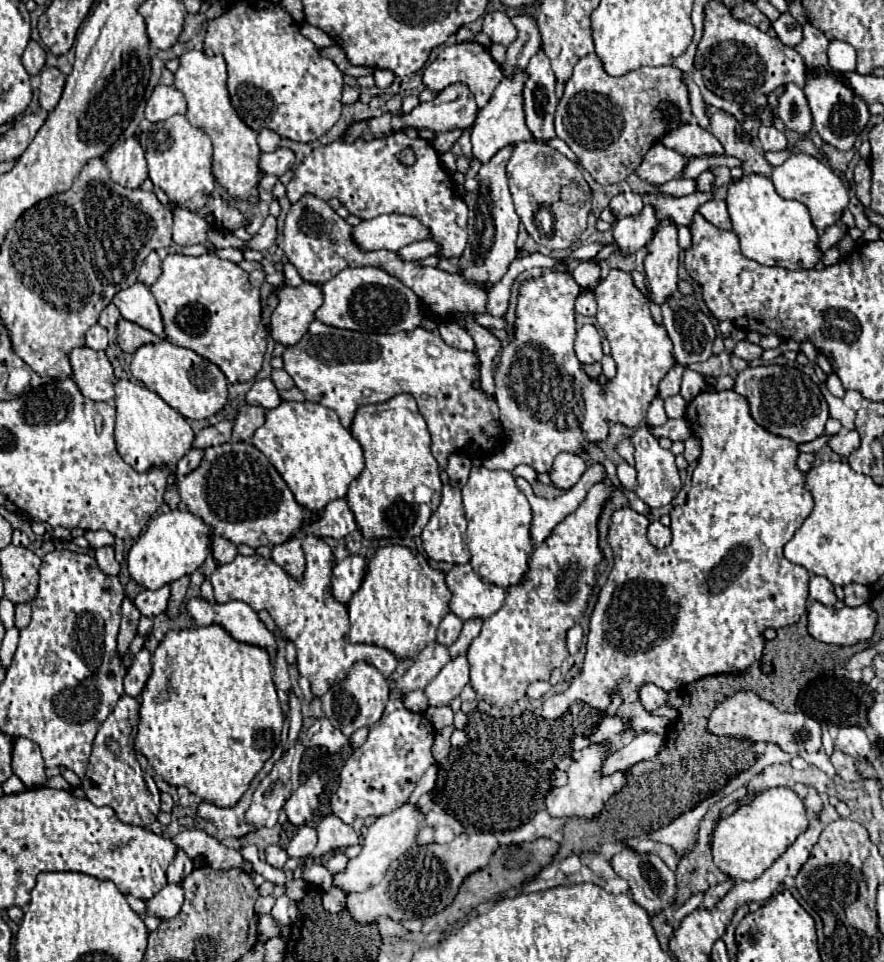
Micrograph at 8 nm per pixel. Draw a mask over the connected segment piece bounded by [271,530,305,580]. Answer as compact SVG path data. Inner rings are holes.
M301 530L301 538L293 536L287 542L277 544L271 550L273 562L279 564L291 576L295 576L295 580L301 580L303 572L305 572L305 556L303 556L303 548L301 548L301 540L303 538L305 538L305 532Z

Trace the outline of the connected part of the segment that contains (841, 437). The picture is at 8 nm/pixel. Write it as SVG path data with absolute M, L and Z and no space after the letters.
M857 430L839 432L839 434L831 436L829 446L831 446L831 450L835 450L839 456L849 456L851 452L855 452L855 450L859 448L859 434L857 434Z

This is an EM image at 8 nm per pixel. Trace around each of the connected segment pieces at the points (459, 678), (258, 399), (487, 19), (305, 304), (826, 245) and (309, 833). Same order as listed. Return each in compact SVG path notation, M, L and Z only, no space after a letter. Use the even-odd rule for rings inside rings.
M459 656L451 660L435 680L425 688L425 696L429 706L447 706L451 704L453 698L459 696L463 686L469 682L469 668L467 668L467 658Z
M265 378L265 380L257 380L253 384L253 388L249 390L247 394L247 404L253 404L253 406L261 406L265 410L273 410L281 404L281 396L279 396L279 390L275 388L275 384L271 382L271 378Z
M493 10L483 16L483 32L491 38L491 42L499 42L503 46L511 44L517 36L511 18L501 10Z
M303 282L297 288L281 288L277 300L271 314L271 336L285 346L293 346L315 320L315 310L323 304L323 292L317 284Z
M835 224L835 226L827 228L827 230L821 234L821 238L819 238L819 248L825 252L825 250L833 248L843 236L845 236L845 228L839 226L839 224Z
M309 826L299 828L299 832L293 836L293 840L287 846L289 858L307 858L317 844L317 832Z

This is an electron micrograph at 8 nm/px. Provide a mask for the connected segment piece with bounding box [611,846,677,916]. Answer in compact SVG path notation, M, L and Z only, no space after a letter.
M623 846L623 850L619 854L615 854L611 858L611 864L613 864L613 870L629 882L629 892L631 892L631 898L641 906L645 908L645 912L649 916L655 916L659 912L663 912L665 908L669 908L675 898L677 898L677 884L675 884L675 874L673 870L667 868L667 864L651 854L637 854L633 852L629 846Z

